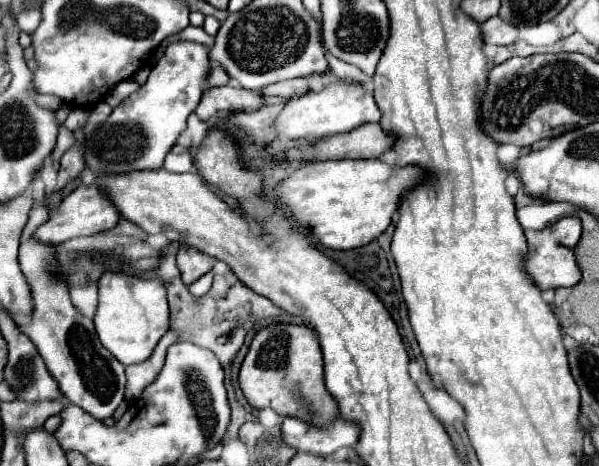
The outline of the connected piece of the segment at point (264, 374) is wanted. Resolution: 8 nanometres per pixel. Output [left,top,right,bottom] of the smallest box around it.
[239,323,339,427]

